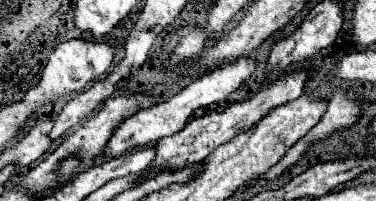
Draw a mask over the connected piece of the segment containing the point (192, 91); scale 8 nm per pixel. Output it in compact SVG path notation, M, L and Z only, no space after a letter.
M240 57L236 59L234 63L228 63L228 65L222 65L222 67L216 67L200 77L196 77L188 87L184 87L180 93L172 95L170 99L166 101L160 101L160 103L154 103L152 107L146 107L142 111L138 111L136 115L128 117L118 129L116 133L110 137L108 145L104 147L104 155L112 155L112 157L120 157L126 149L132 149L132 147L138 147L138 145L144 145L148 141L158 141L162 137L168 137L172 133L178 133L180 129L184 129L184 125L188 123L188 117L200 109L200 107L208 107L212 103L220 103L224 101L230 93L238 91L248 79L250 75L256 71L256 61L252 57Z

